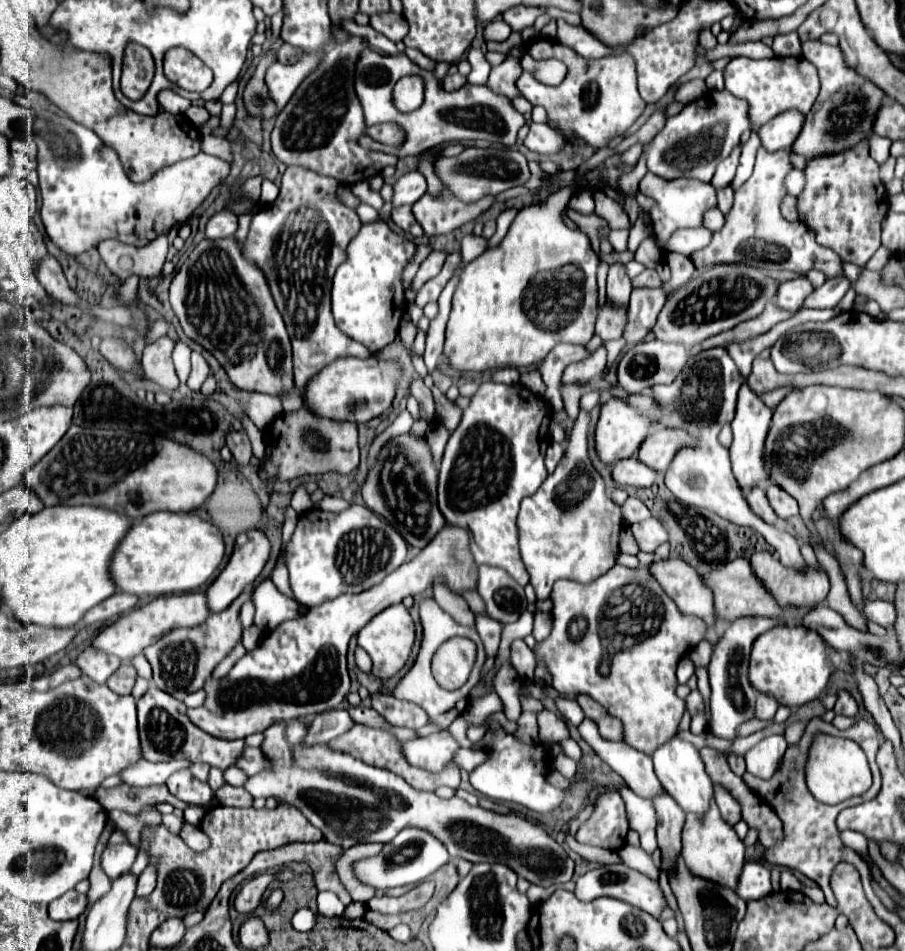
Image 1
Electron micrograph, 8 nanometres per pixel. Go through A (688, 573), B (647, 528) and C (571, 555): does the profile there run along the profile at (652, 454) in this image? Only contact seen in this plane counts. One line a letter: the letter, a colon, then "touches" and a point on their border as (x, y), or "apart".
A: apart
B: apart
C: apart

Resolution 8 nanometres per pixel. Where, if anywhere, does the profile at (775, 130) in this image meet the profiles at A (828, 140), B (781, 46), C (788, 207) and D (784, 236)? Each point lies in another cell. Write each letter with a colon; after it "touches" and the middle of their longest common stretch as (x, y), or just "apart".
A: touches (800, 132)
B: apart
C: apart
D: touches (773, 150)

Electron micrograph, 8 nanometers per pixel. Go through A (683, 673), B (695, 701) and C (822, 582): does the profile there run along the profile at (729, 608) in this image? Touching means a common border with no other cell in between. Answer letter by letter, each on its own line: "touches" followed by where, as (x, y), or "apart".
A: apart
B: apart
C: touches (768, 590)

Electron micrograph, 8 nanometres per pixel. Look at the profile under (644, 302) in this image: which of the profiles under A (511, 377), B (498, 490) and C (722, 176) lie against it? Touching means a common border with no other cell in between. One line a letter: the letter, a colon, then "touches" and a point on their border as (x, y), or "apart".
A: apart
B: apart
C: apart

